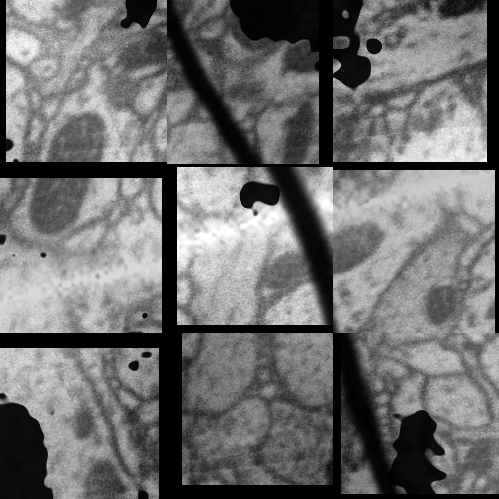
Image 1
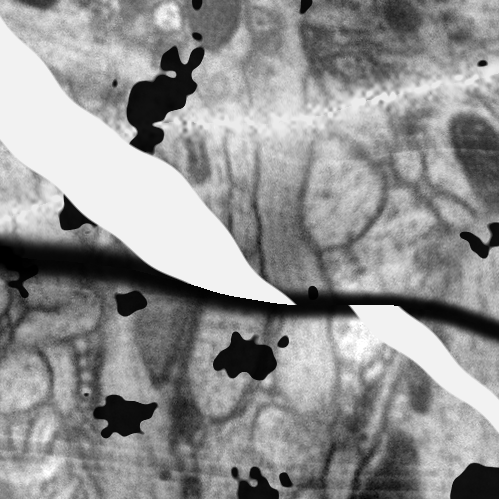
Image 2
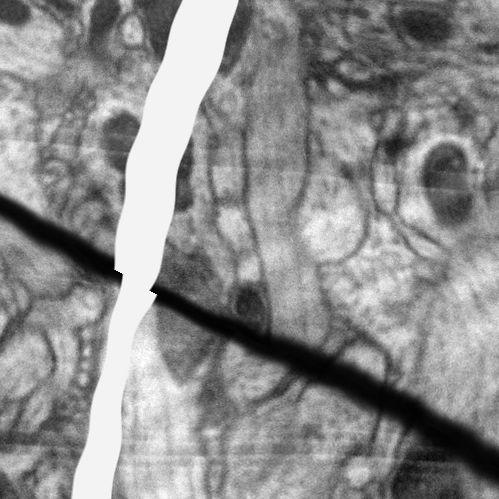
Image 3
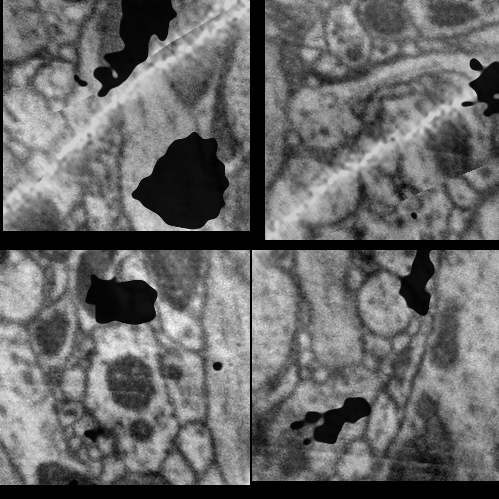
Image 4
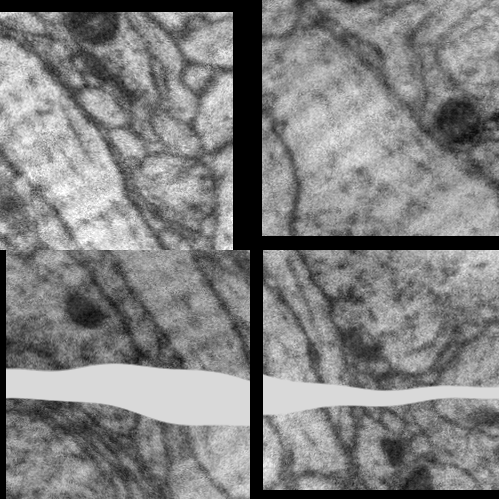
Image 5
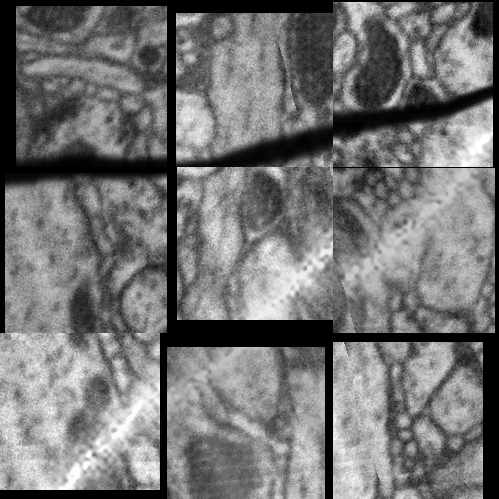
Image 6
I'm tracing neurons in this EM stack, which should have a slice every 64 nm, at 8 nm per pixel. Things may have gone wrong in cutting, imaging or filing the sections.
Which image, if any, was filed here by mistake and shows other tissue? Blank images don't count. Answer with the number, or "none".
5

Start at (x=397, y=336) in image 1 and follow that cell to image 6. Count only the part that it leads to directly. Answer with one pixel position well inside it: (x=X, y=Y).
(x=453, y=273)

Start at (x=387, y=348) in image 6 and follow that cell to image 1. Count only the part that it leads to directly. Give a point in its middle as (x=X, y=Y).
(x=432, y=358)

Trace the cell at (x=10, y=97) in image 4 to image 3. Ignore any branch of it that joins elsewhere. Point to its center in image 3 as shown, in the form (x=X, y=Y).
(x=65, y=339)

